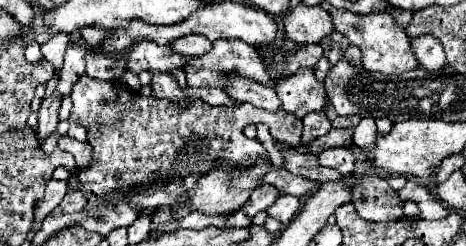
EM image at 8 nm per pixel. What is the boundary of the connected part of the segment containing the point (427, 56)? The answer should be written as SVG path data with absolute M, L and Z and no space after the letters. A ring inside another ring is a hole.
M418 35L410 43L412 43L412 51L414 51L416 59L420 61L420 65L428 67L428 71L436 71L436 69L442 69L446 65L444 49L436 37Z

